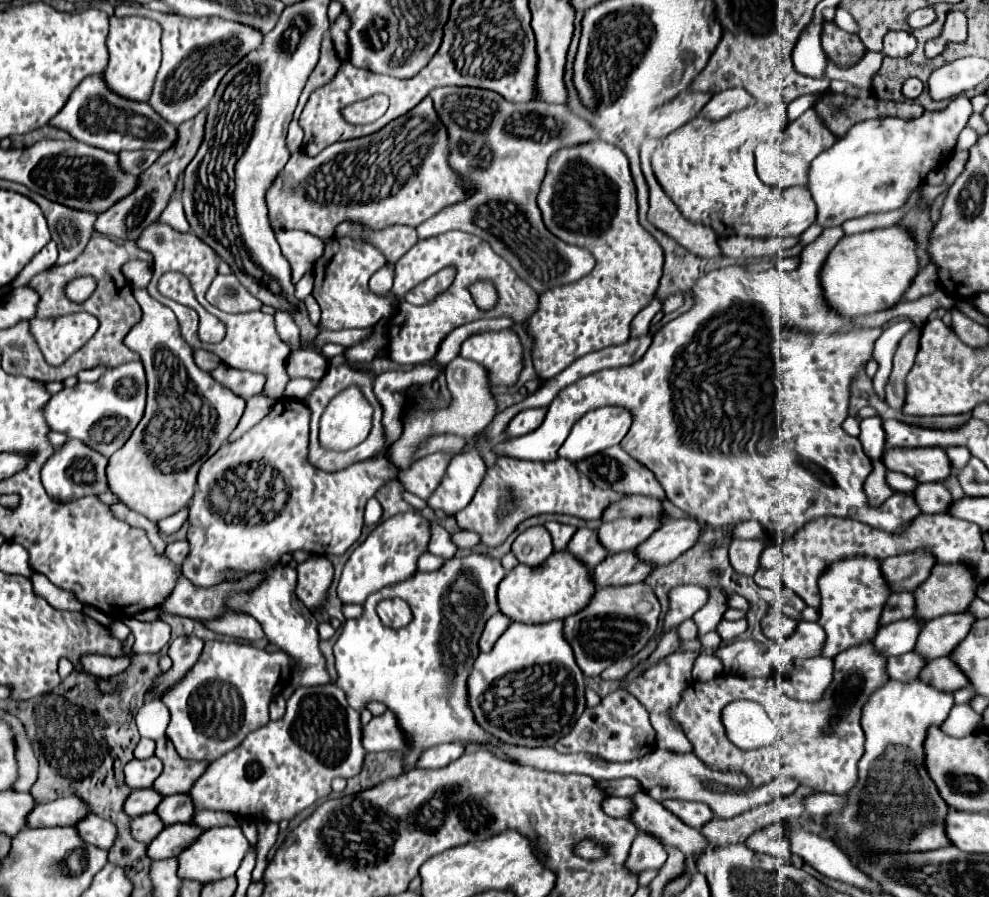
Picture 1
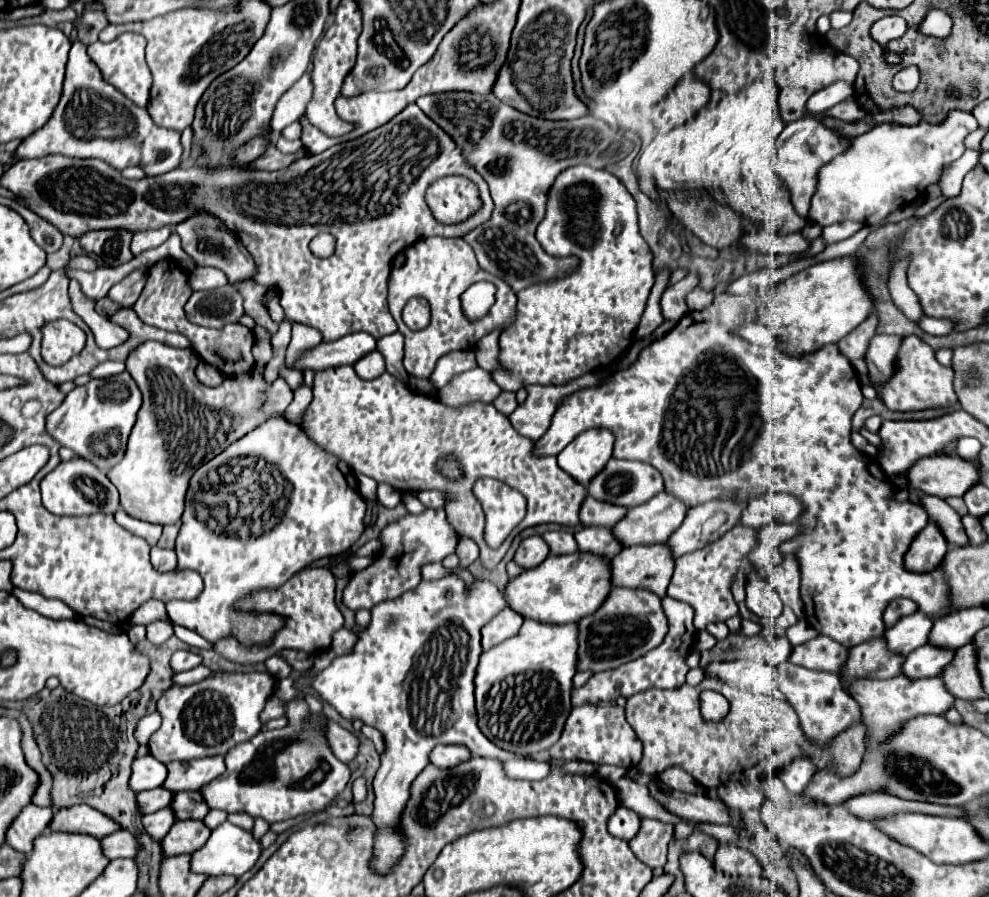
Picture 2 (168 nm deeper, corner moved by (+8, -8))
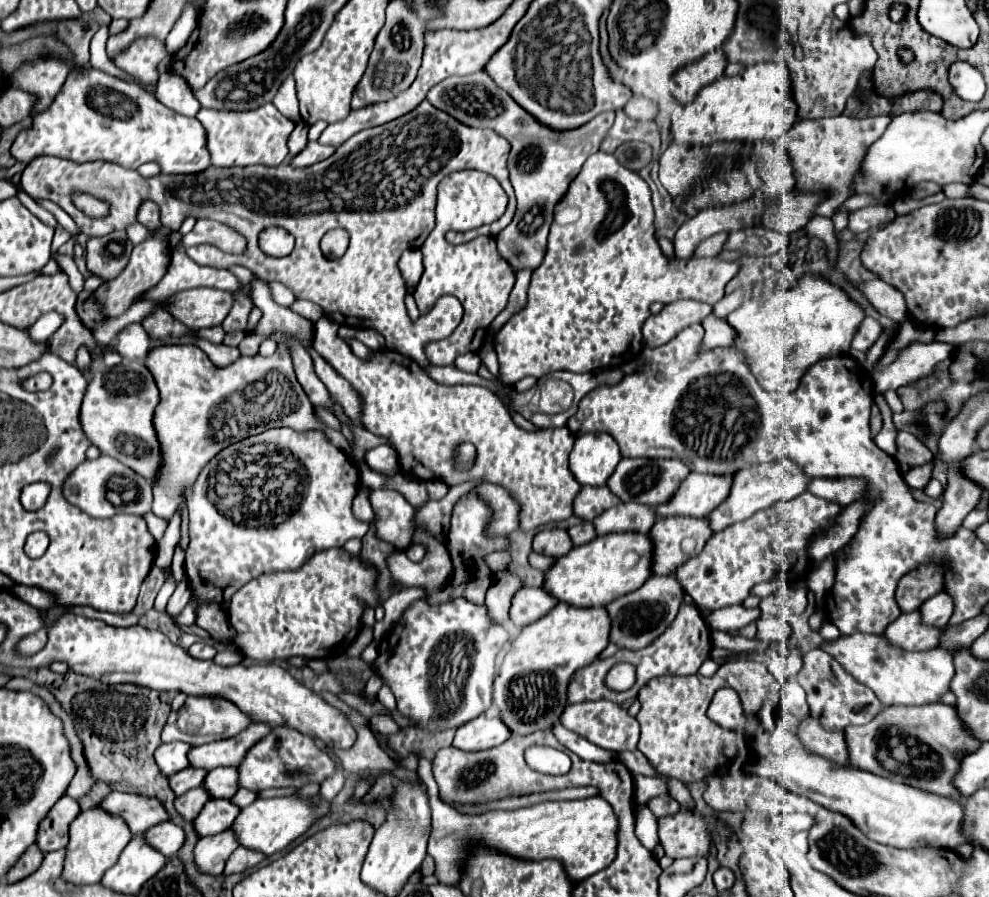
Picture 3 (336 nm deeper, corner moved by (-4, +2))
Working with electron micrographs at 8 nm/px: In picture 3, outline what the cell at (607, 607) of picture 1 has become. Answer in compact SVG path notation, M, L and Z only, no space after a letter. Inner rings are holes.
M650 576L638 590L610 602L606 606L612 624L610 644L628 650L642 650L650 646L674 622L678 608L682 604L682 592L684 590L674 576Z

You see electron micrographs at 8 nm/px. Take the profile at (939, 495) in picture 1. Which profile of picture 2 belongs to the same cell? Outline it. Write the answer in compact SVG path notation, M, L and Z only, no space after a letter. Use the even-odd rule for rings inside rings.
M924 496L922 506L926 508L928 518L942 528L946 540L952 546L966 546L968 544L968 536L964 532L960 516L944 500L940 500L936 496Z

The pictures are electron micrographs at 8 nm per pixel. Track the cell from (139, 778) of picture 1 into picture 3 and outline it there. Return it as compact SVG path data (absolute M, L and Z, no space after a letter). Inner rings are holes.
M182 742L158 746L158 750L154 752L154 758L160 768L160 774L170 776L170 774L176 774L176 772L188 768L188 758L186 758L188 750L190 750L190 746L186 746Z

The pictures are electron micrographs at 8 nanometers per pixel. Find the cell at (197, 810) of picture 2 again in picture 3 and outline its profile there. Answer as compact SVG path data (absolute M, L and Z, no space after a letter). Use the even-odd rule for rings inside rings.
M214 768L206 774L202 788L210 794L210 798L232 798L238 790L236 768Z

